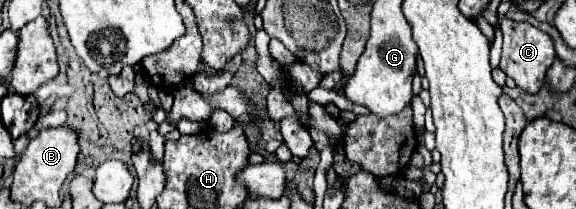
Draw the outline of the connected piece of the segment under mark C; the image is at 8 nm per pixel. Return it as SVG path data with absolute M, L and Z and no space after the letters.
M502 19L500 29L504 35L500 69L516 81L516 87L520 87L528 93L538 93L540 87L544 85L546 71L550 69L552 61L556 59L556 49L554 49L550 35L536 29L534 25L526 23L526 21L512 21L512 19Z

